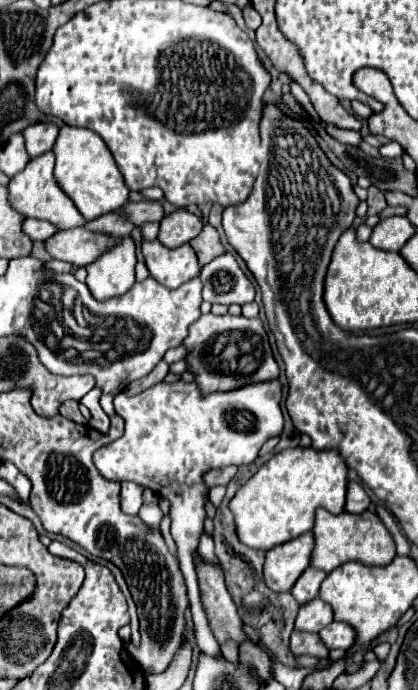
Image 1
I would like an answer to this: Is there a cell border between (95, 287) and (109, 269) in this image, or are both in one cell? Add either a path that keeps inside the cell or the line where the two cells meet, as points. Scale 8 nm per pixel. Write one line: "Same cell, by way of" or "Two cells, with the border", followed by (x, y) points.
Same cell, by way of (104, 278)

